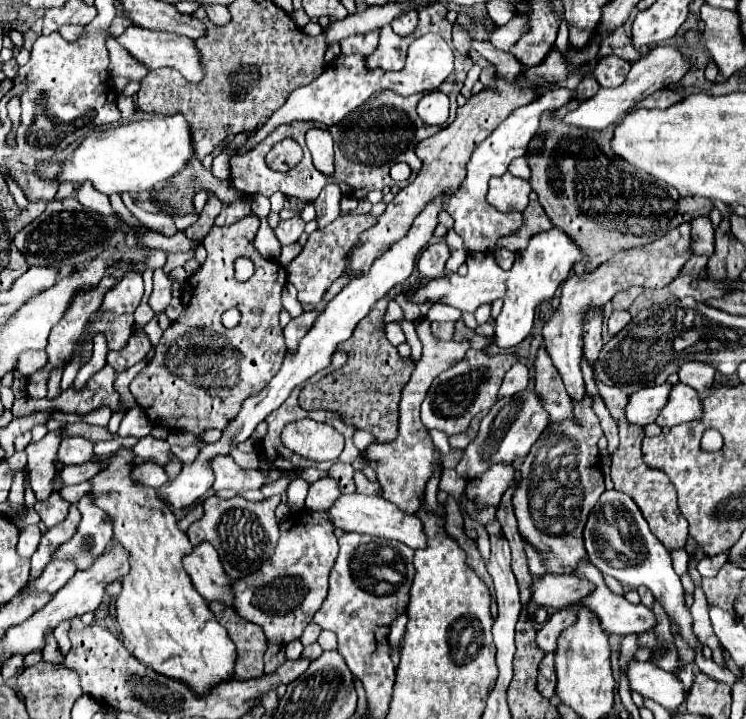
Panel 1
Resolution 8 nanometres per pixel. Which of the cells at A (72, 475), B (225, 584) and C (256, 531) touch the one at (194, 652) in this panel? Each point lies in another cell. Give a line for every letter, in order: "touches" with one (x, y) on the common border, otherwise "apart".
A: touches (98, 471)
B: touches (190, 578)
C: touches (190, 538)

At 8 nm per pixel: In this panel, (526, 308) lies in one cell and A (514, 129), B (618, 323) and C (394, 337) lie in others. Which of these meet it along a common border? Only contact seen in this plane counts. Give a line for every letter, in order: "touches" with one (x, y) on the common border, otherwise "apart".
A: touches (480, 251)
B: apart
C: apart

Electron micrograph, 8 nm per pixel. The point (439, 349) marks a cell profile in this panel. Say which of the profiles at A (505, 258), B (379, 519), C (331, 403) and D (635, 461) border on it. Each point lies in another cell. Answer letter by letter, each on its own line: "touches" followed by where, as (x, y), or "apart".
A: apart
B: touches (397, 505)
C: touches (398, 410)
D: apart

